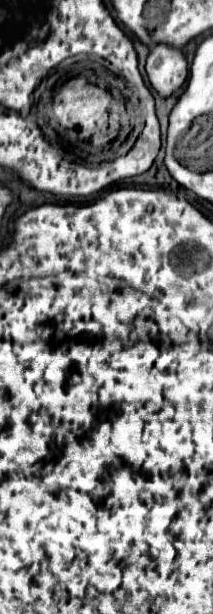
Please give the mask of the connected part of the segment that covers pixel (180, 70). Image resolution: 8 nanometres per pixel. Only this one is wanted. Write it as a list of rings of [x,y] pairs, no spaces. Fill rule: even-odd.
[[[155,45],[147,57],[145,71],[153,89],[163,97],[169,97],[187,79],[187,59],[181,49]]]

